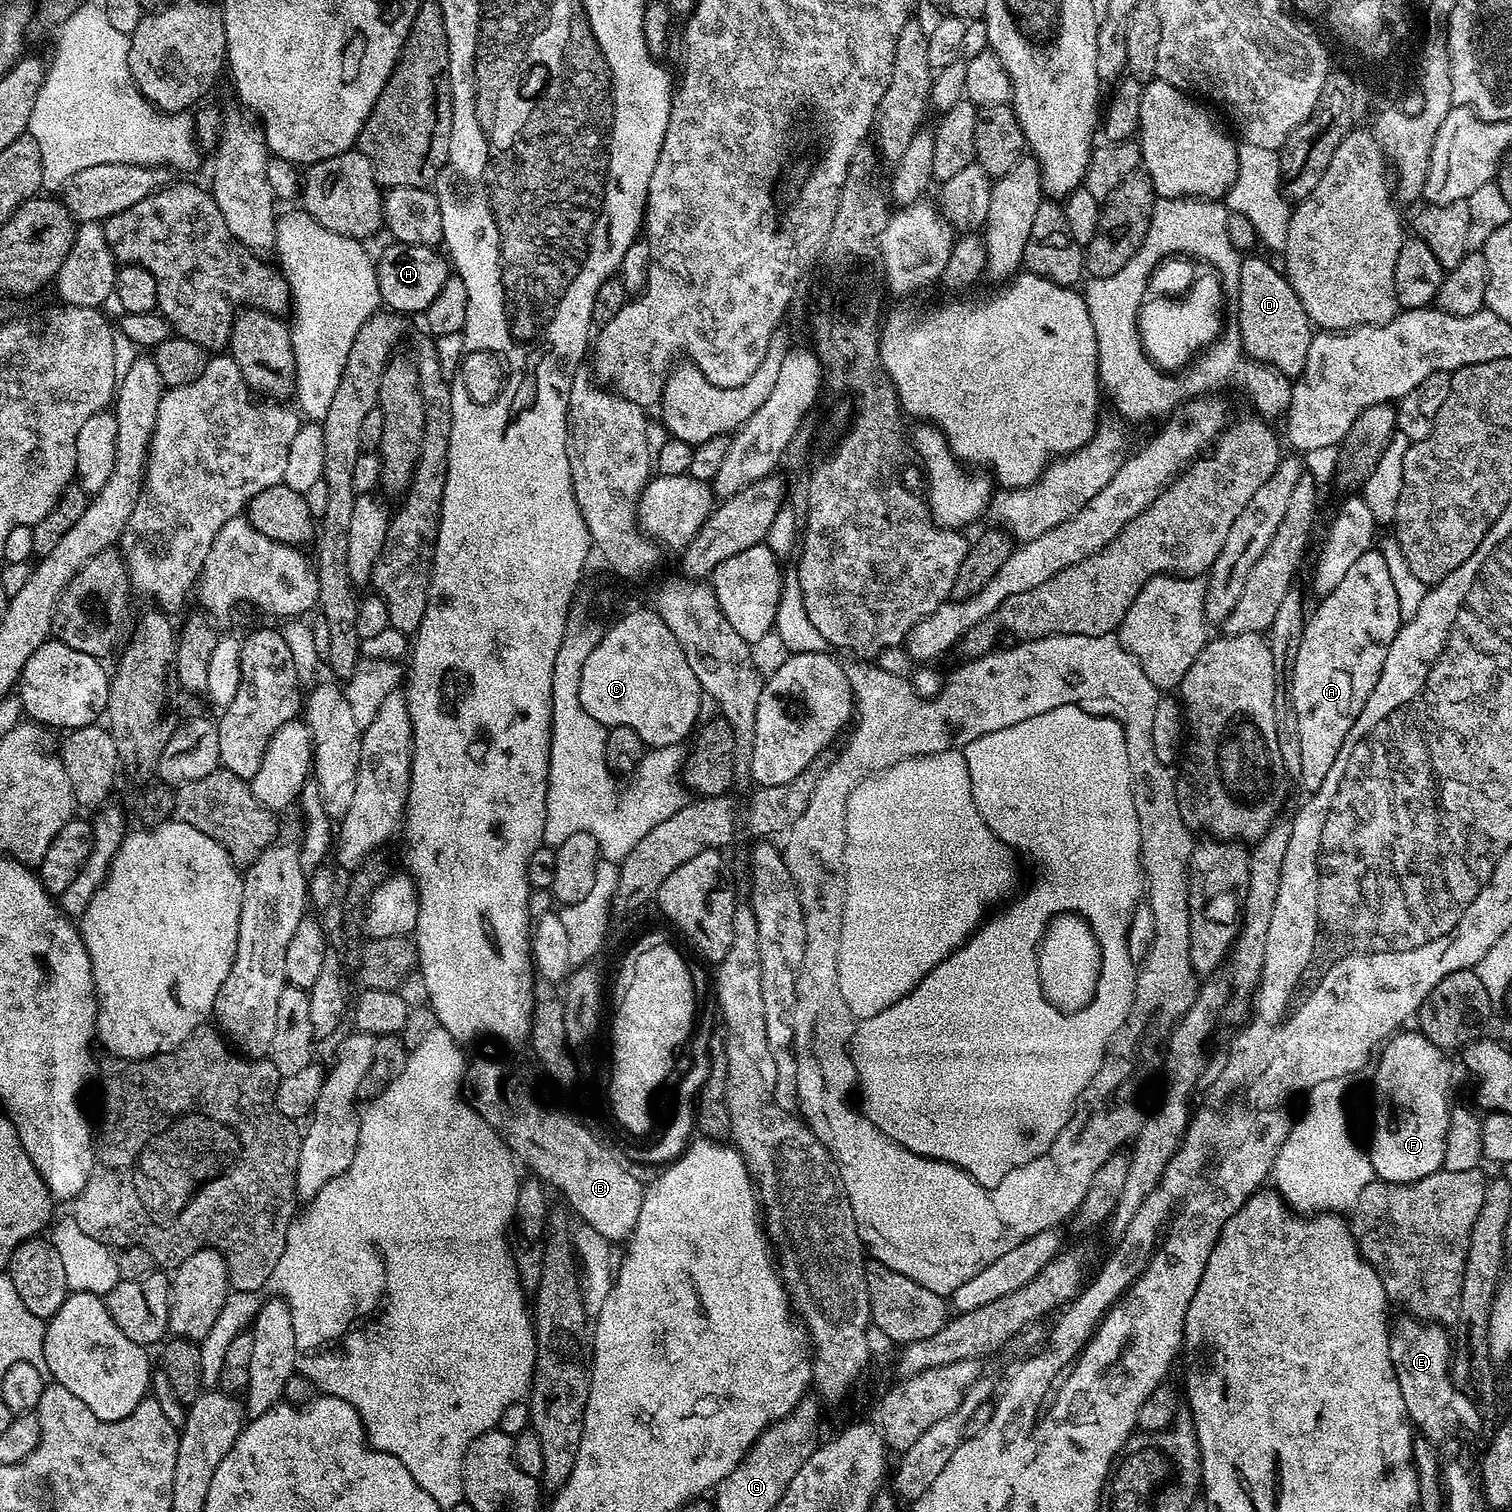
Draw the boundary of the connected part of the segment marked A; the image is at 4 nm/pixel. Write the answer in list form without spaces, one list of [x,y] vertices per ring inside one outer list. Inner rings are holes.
[[[1379,550],[1362,554],[1350,566],[1346,578],[1319,603],[1316,609],[1311,609],[1290,677],[1302,758],[1298,780],[1304,783],[1308,794],[1322,786],[1330,765],[1338,758],[1350,726],[1362,714],[1362,706],[1366,706],[1366,698],[1370,698],[1370,690],[1374,690],[1374,682],[1382,674],[1386,650],[1390,650],[1402,623],[1390,566]]]

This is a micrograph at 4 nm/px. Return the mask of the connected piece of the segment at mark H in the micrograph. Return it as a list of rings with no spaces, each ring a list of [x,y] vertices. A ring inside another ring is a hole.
[[[392,242],[389,245],[375,261],[380,299],[391,311],[401,314],[409,314],[408,312],[422,314],[450,274],[449,261],[441,253],[440,257],[436,250],[421,244]]]

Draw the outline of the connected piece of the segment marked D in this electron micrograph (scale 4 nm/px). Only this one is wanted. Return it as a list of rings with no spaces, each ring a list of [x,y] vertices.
[[[1245,255],[1238,270],[1238,326],[1240,346],[1258,364],[1268,364],[1284,376],[1296,378],[1303,373],[1314,325],[1309,320],[1298,294],[1279,267],[1260,256]]]

